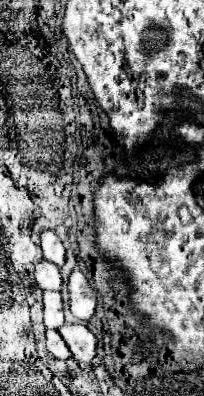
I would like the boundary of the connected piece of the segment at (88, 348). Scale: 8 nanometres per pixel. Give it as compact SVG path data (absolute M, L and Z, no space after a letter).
M65 324L59 328L59 334L67 342L75 360L91 364L91 360L97 354L97 338L85 324Z

